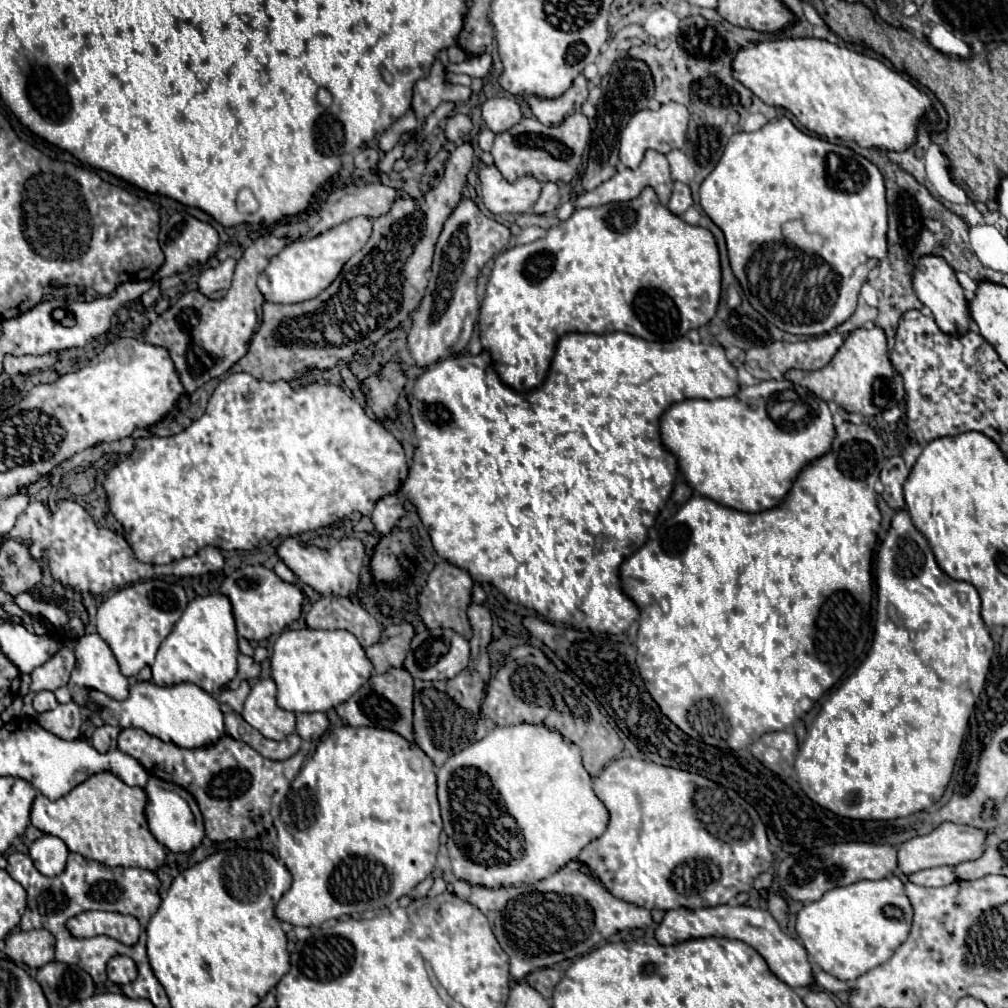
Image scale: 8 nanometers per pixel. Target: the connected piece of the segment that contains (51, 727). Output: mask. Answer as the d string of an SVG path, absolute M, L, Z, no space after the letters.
M75 701L57 705L57 709L37 715L37 723L61 739L77 739L81 727L81 707Z

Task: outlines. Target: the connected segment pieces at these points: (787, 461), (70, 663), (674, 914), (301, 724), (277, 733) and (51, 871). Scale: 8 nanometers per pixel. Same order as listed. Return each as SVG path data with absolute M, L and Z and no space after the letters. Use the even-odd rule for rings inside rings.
M775 379L759 381L753 387L741 387L739 399L737 397L725 397L713 401L687 399L681 403L673 403L661 415L661 425L659 425L661 441L665 449L677 459L679 471L683 473L683 477L687 479L693 491L731 509L759 513L779 505L783 497L789 493L797 473L807 463L829 451L835 427L827 403L815 397L813 393L809 393L807 389L801 387L795 389L795 385L793 387L787 385L789 383ZM789 391L795 391L795 399L783 399L783 395Z
M65 643L55 657L51 657L45 665L37 667L31 673L31 687L29 687L29 693L23 697L23 715L35 717L37 713L31 713L33 693L39 693L39 691L45 691L45 689L55 691L55 689L67 685L73 667L75 667L73 647L71 647L71 643Z
M717 905L717 907L703 907L703 909L671 909L665 913L655 937L661 945L675 945L687 939L701 939L701 937L725 937L725 939L739 939L751 945L769 965L769 969L789 987L811 987L813 985L813 969L807 959L807 949L789 937L779 923L761 909L745 907L745 905Z
M297 713L297 735L303 741L319 739L329 727L325 713Z
M273 679L255 681L249 697L245 699L245 709L241 715L267 739L281 741L295 731L295 715L277 707L275 693L277 687Z
M43 835L29 847L29 857L33 859L33 865L39 873L53 877L59 875L65 869L69 849L67 845L53 835Z

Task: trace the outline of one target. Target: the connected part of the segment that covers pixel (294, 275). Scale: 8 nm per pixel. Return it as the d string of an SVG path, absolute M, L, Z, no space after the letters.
M355 217L335 225L333 229L319 233L317 237L305 241L293 241L281 253L271 257L267 269L259 275L259 291L271 303L301 303L307 299L317 297L323 289L327 289L343 265L355 255L365 241L371 237L371 219L369 217Z

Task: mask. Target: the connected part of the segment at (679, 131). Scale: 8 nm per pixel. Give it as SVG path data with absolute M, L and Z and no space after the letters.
M665 103L657 111L653 109L643 109L633 113L629 123L625 125L621 133L621 147L619 147L619 159L629 167L637 169L643 153L647 149L655 149L659 153L669 153L673 149L681 149L685 145L685 131L687 131L687 121L689 121L689 111L679 105L679 103Z

